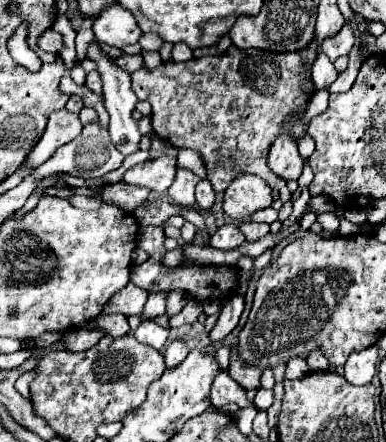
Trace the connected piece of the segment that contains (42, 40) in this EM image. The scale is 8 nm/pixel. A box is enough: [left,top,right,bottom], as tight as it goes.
[38,27,64,55]

